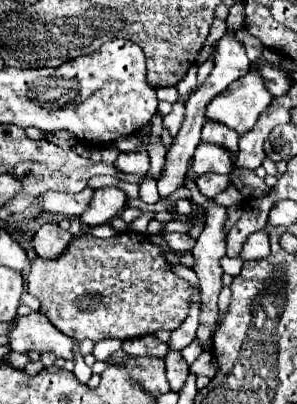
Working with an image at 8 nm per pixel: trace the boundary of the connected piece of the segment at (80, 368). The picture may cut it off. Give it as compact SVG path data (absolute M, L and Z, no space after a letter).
M79 354L79 358L75 358L75 370L73 370L73 374L75 374L75 378L77 378L81 384L87 384L89 378L93 376L91 368L83 362L83 356L81 356L81 354Z

